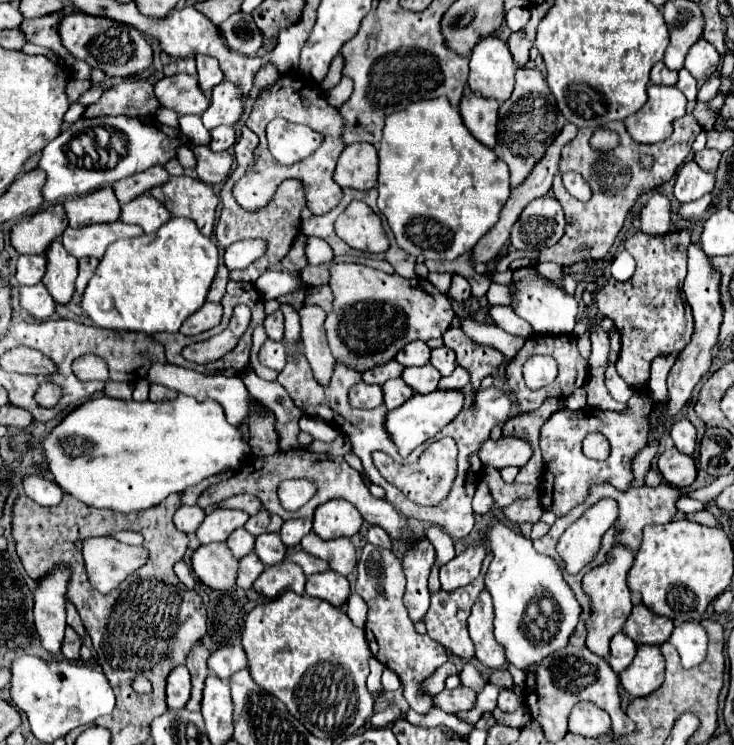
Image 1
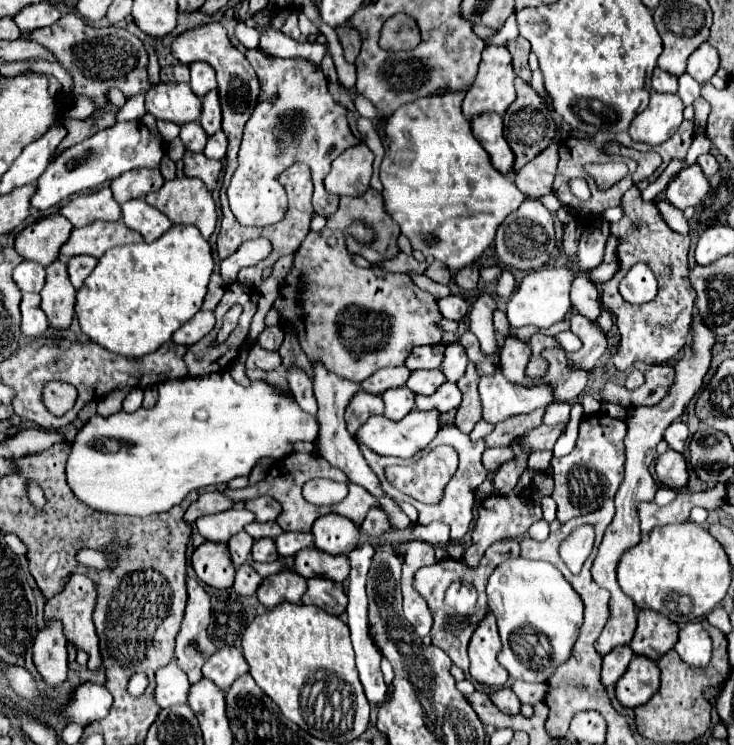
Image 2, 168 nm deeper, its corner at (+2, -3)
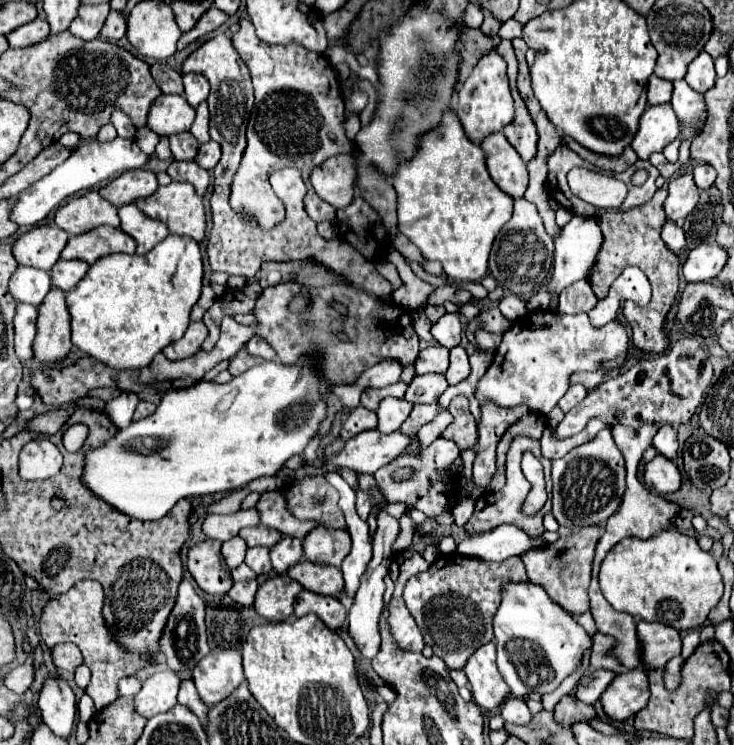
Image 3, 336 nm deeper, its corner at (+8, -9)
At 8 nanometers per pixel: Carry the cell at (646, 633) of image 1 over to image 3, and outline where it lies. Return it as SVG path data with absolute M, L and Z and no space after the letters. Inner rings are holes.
M640 621L636 631L642 651L640 667L644 671L654 671L664 667L672 657L680 653L680 633L676 629L668 629L668 625Z

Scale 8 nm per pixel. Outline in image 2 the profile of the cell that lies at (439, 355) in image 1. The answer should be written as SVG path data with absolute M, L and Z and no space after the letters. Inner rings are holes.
M460 343L448 345L446 347L446 357L444 357L444 363L442 363L442 371L444 371L446 379L456 383L464 375L466 365L468 365L468 355L466 355L464 347Z

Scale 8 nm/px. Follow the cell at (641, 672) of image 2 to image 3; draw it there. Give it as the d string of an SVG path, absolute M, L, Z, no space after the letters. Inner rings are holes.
M632 669L618 673L600 697L604 713L614 721L624 721L634 717L640 709L648 705L650 689L648 677L642 669Z

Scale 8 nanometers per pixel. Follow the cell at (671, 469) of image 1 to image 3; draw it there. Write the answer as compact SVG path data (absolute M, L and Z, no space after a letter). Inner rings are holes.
M656 455L644 467L646 485L652 487L660 495L676 493L680 489L680 479L682 479L682 475L680 475L676 463L664 455Z

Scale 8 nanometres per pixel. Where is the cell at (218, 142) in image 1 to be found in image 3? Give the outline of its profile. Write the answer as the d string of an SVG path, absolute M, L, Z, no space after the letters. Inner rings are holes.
M208 141L208 143L204 143L204 145L198 149L196 163L198 163L202 169L212 171L212 169L216 167L218 159L220 159L220 145L216 145L216 141Z

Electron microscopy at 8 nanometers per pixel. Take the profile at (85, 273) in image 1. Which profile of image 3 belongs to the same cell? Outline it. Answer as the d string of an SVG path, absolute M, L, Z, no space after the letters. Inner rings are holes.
M60 259L52 267L52 285L60 287L62 291L70 291L86 275L88 267L90 265L86 261L64 261L64 259Z

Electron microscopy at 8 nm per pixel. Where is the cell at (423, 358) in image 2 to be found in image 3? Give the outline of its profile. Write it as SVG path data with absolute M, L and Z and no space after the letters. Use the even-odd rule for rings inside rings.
M430 345L420 351L416 363L416 375L426 373L446 373L448 369L448 349L442 345Z

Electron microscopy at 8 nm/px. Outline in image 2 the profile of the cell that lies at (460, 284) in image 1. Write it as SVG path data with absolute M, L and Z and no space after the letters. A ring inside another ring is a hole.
M450 295L450 297L444 297L444 299L438 301L438 309L440 309L444 319L460 321L460 319L464 319L464 315L468 311L468 305L460 295Z

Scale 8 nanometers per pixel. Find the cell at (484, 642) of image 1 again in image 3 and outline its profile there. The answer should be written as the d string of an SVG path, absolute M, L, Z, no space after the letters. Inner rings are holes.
M494 641L478 647L468 659L464 673L470 681L474 701L484 709L496 709L504 703L510 689L496 667L496 645Z

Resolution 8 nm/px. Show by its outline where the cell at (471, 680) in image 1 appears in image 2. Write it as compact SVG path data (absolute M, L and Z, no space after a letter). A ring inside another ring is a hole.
M502 687L502 689L498 689L496 693L492 693L490 695L490 699L500 707L500 711L504 711L504 713L510 713L510 715L516 715L516 713L520 713L520 699L514 695L514 691L510 689L510 687Z

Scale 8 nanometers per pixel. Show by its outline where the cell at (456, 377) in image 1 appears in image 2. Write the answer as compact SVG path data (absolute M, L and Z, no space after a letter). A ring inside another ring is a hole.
M444 383L434 395L416 395L416 403L414 409L416 411L430 411L436 409L438 413L448 413L452 409L458 407L458 403L462 401L462 393L456 387L456 383Z

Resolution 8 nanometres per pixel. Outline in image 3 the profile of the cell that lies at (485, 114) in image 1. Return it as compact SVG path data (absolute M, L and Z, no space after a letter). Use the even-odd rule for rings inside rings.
M492 133L492 137L484 137L480 149L486 155L488 173L494 183L514 199L522 197L528 187L526 163L520 161L520 155L508 145L506 137L502 133Z

